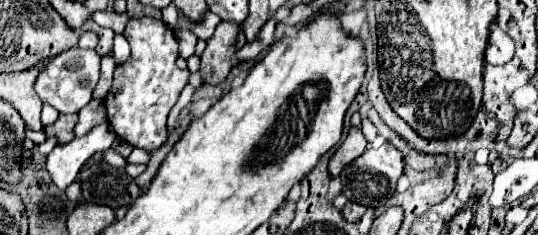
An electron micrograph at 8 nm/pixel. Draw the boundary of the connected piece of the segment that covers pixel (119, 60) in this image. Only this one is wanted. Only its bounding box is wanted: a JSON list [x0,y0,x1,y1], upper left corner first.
[113,34,131,65]

